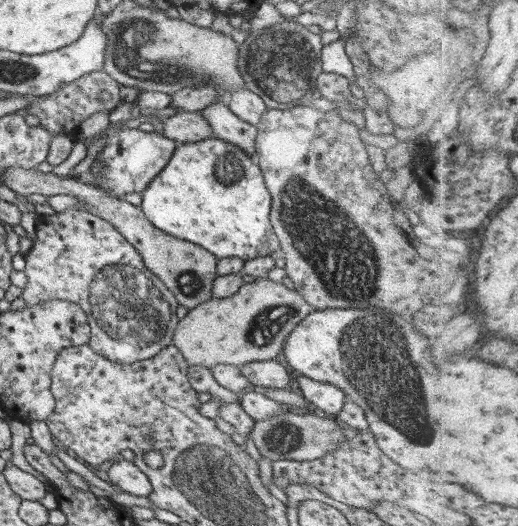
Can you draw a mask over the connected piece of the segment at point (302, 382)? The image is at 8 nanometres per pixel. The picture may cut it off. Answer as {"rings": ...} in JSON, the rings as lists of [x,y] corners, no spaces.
{"rings":[[[297,375],[297,387],[301,391],[303,399],[313,403],[315,407],[325,413],[337,415],[343,404],[349,399],[343,390],[331,384],[309,379],[308,377]]]}

